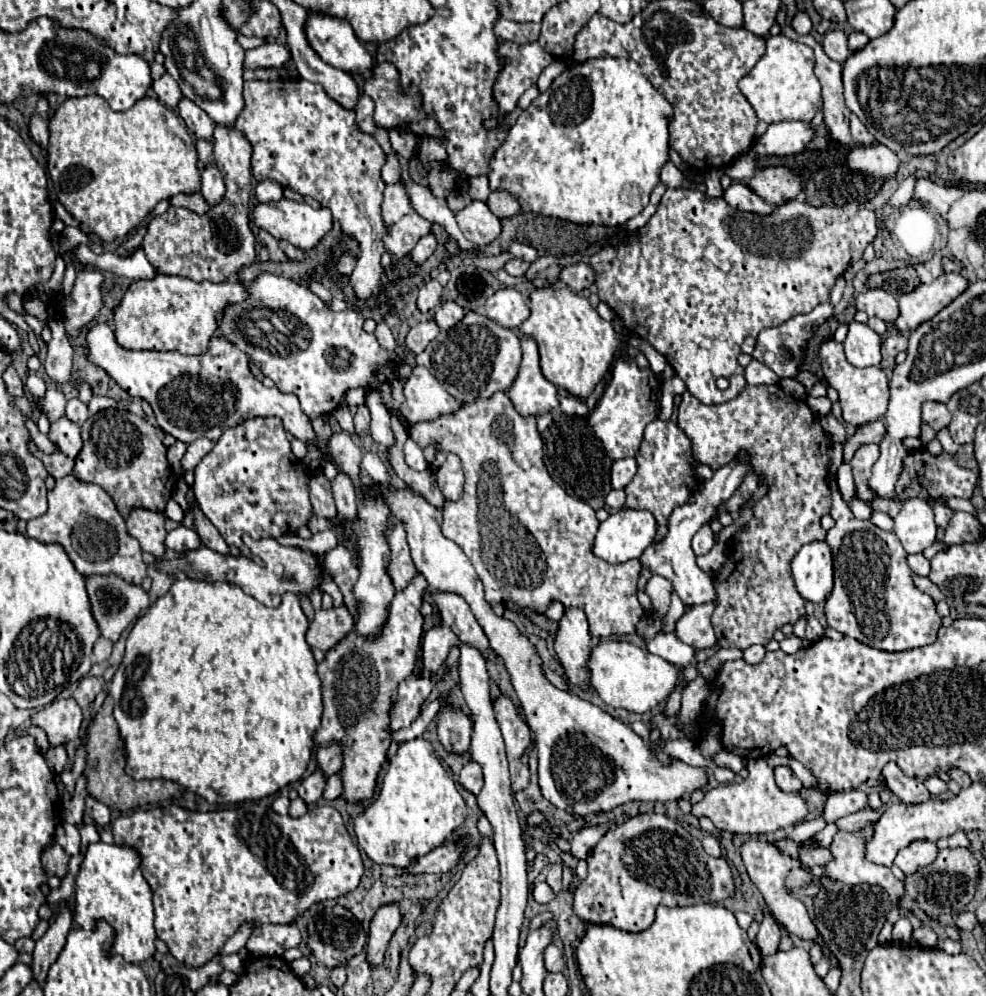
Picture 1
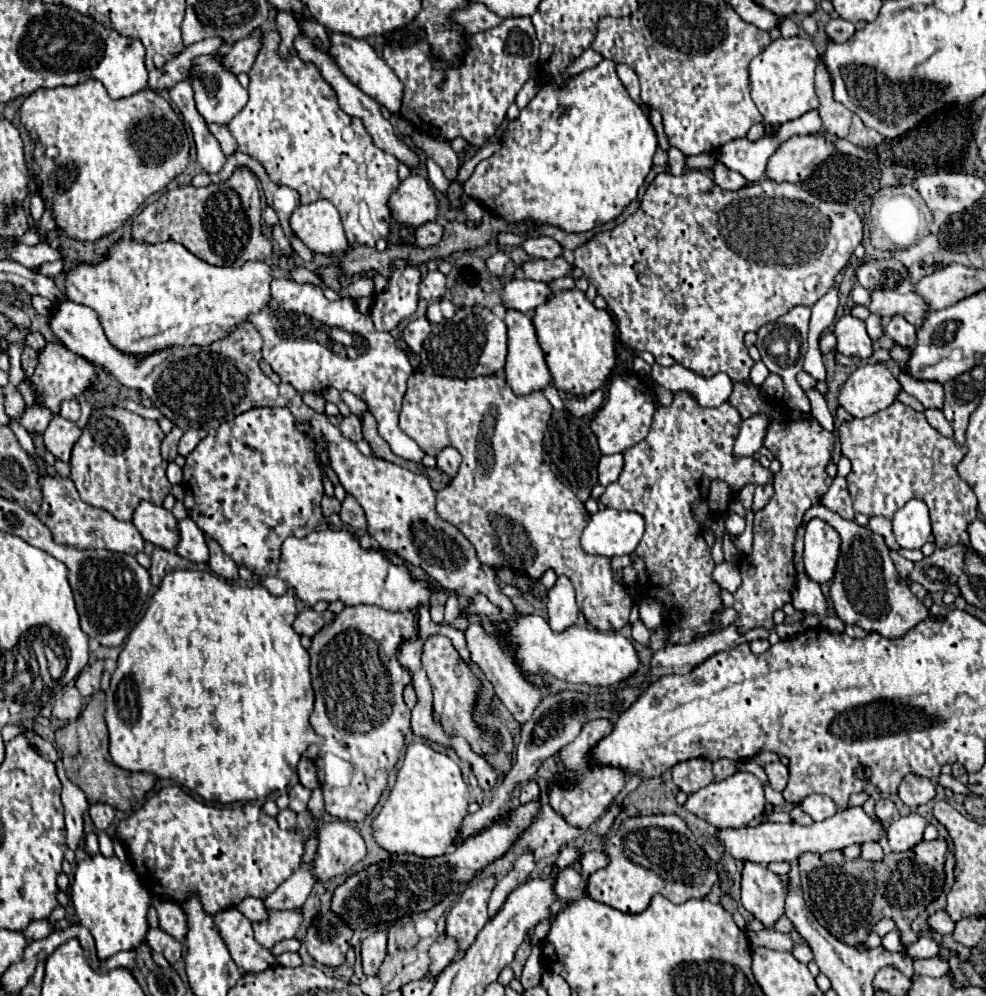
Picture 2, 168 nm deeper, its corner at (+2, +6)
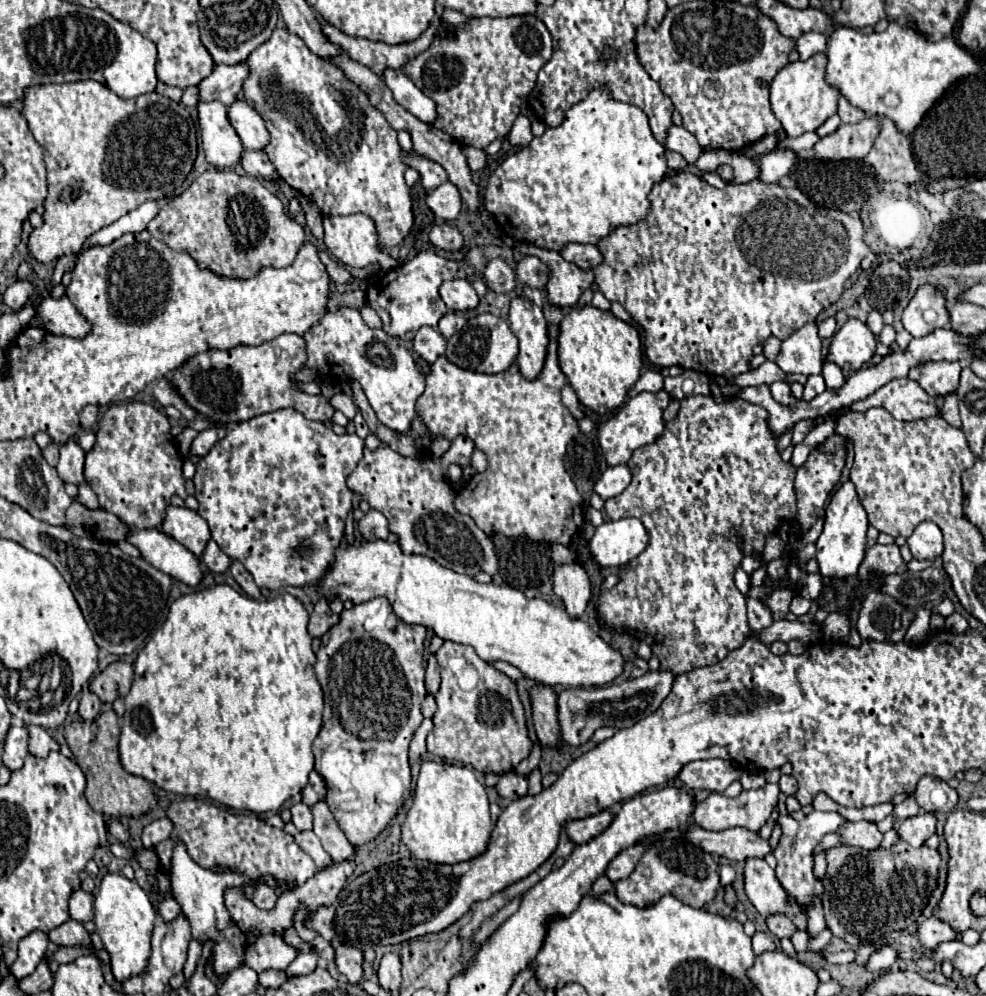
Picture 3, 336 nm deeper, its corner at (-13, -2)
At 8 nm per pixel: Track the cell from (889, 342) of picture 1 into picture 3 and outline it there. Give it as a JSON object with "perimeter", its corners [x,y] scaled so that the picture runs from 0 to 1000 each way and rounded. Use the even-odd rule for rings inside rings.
{"perimeter":[[[935,285],[925,297],[923,305],[915,313],[917,329],[927,337],[939,337],[949,329],[961,327],[961,307],[957,301],[957,289],[947,285]]]}

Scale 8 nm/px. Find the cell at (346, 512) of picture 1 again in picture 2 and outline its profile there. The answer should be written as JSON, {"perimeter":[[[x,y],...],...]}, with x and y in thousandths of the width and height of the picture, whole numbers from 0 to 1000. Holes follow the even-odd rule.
{"perimeter":[[[352,496],[350,502],[346,504],[346,514],[344,514],[348,526],[360,530],[360,532],[368,532],[372,530],[372,522],[370,522],[370,516],[368,516],[368,510],[364,508],[364,504]]]}

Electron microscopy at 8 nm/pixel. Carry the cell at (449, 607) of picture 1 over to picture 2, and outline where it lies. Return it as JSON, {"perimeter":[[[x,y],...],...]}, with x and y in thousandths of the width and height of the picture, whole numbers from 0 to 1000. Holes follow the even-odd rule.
{"perimeter":[[[476,627],[476,635],[472,635],[472,643],[474,643],[476,657],[478,657],[478,665],[488,673],[490,681],[500,687],[504,699],[510,703],[510,707],[520,717],[520,721],[528,727],[534,725],[539,721],[541,713],[545,711],[545,707],[549,705],[551,695],[530,681],[530,677],[522,671],[522,667],[512,659],[510,651],[504,647],[504,643],[500,643],[500,639],[496,639],[490,631],[484,631],[484,627]]]}

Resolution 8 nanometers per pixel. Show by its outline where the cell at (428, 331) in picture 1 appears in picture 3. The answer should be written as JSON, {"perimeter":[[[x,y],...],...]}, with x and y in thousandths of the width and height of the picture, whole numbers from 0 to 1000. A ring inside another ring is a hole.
{"perimeter":[[[430,327],[422,333],[420,337],[420,351],[432,361],[432,363],[440,363],[446,355],[450,355],[452,351],[452,341],[450,337],[436,327]]]}

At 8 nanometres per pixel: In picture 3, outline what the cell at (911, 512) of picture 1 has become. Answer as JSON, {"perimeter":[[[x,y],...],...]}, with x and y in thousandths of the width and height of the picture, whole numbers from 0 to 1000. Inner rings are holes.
{"perimeter":[[[935,524],[921,540],[921,548],[929,562],[949,562],[955,556],[955,534],[947,524]]]}

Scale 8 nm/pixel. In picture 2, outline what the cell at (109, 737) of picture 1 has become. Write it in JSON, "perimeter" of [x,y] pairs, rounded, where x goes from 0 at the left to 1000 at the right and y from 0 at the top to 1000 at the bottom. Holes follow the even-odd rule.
{"perimeter":[[[102,693],[98,697],[94,697],[88,711],[82,715],[82,719],[74,727],[68,727],[66,731],[58,733],[58,751],[62,753],[62,763],[66,767],[68,781],[72,785],[76,785],[86,795],[90,807],[104,805],[104,807],[115,809],[117,813],[133,815],[135,805],[145,803],[147,797],[153,795],[153,791],[157,789],[157,781],[153,777],[149,777],[149,775],[131,775],[131,773],[125,773],[125,771],[121,771],[113,765],[113,761],[111,761],[111,735],[109,735],[109,727],[106,727],[106,697]]]}

